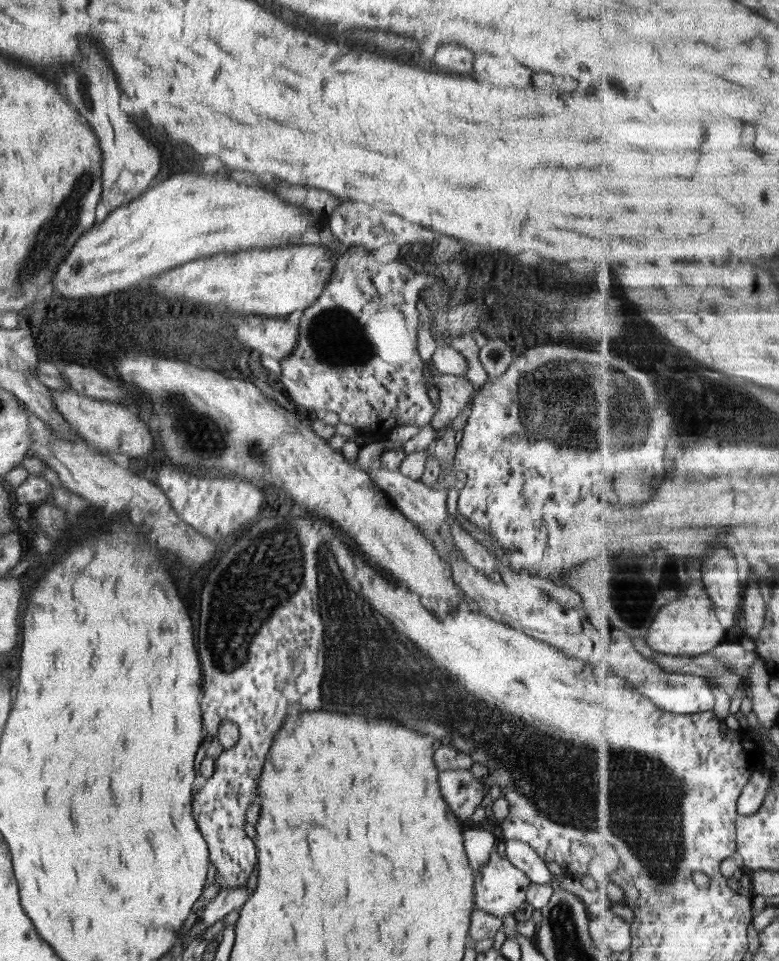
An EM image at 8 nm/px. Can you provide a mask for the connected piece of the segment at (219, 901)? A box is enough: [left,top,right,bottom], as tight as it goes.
[199,886,251,927]

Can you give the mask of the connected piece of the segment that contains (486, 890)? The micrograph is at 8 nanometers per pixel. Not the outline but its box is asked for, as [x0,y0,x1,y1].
[474,850,531,918]

